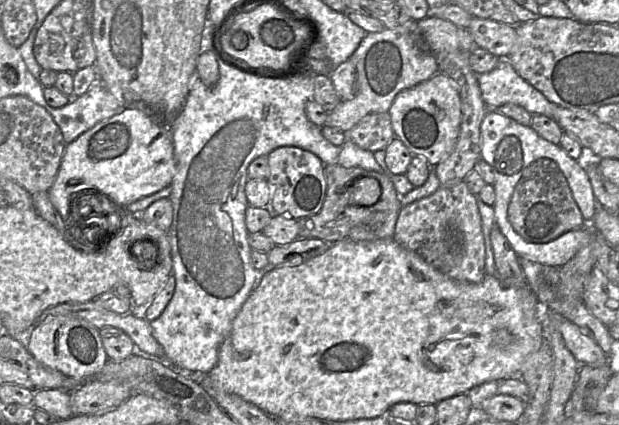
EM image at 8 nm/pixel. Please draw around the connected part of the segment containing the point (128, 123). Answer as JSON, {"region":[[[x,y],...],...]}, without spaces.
{"region":[[[125,108],[113,117],[97,123],[66,145],[60,168],[48,194],[51,203],[62,216],[65,224],[68,225],[72,219],[78,225],[81,223],[79,221],[81,214],[88,215],[89,212],[84,211],[89,210],[89,207],[86,203],[81,203],[81,191],[92,192],[91,194],[94,195],[90,197],[92,202],[107,197],[118,206],[125,207],[170,185],[175,170],[174,145],[170,128],[157,123],[142,110]]]}

